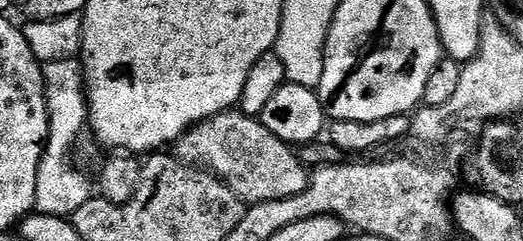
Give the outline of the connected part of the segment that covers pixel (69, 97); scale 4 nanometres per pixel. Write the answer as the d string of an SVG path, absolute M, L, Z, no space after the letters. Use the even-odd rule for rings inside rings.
M75 58L42 63L43 83L47 89L49 136L43 149L43 159L37 172L35 210L40 214L70 219L93 197L93 178L79 167L79 141L88 129L87 91L83 67Z

